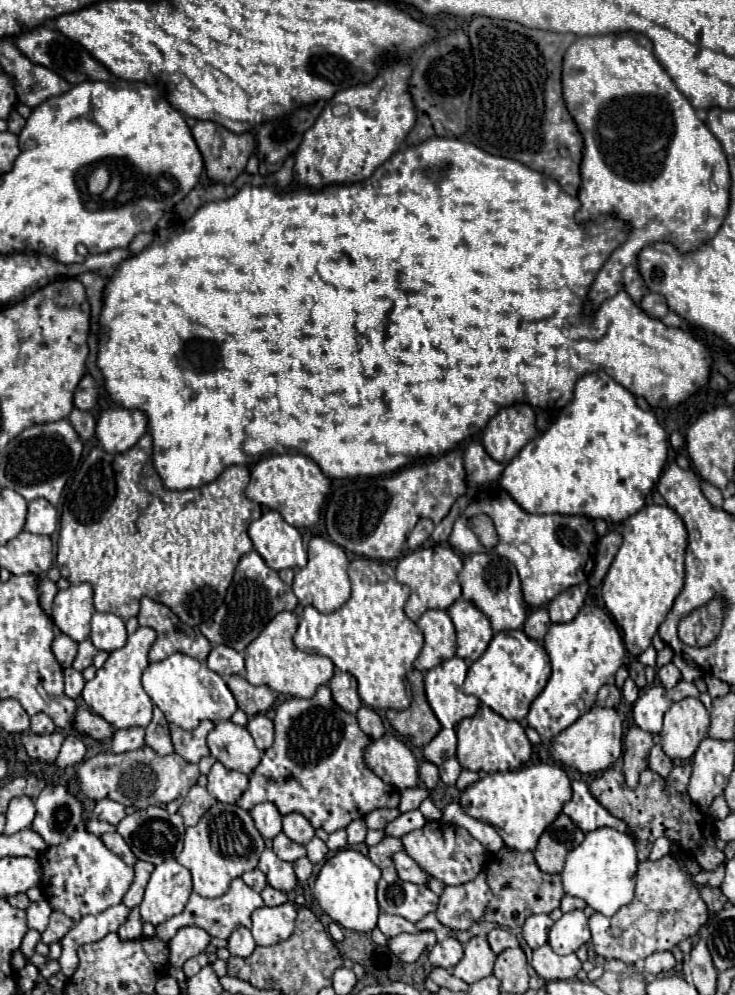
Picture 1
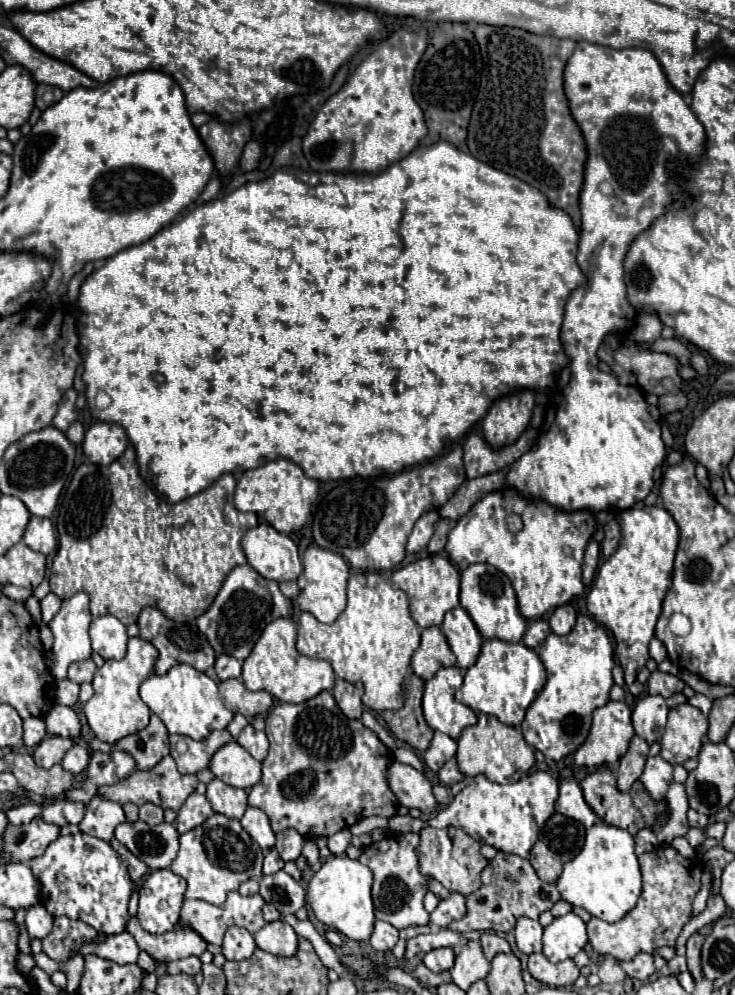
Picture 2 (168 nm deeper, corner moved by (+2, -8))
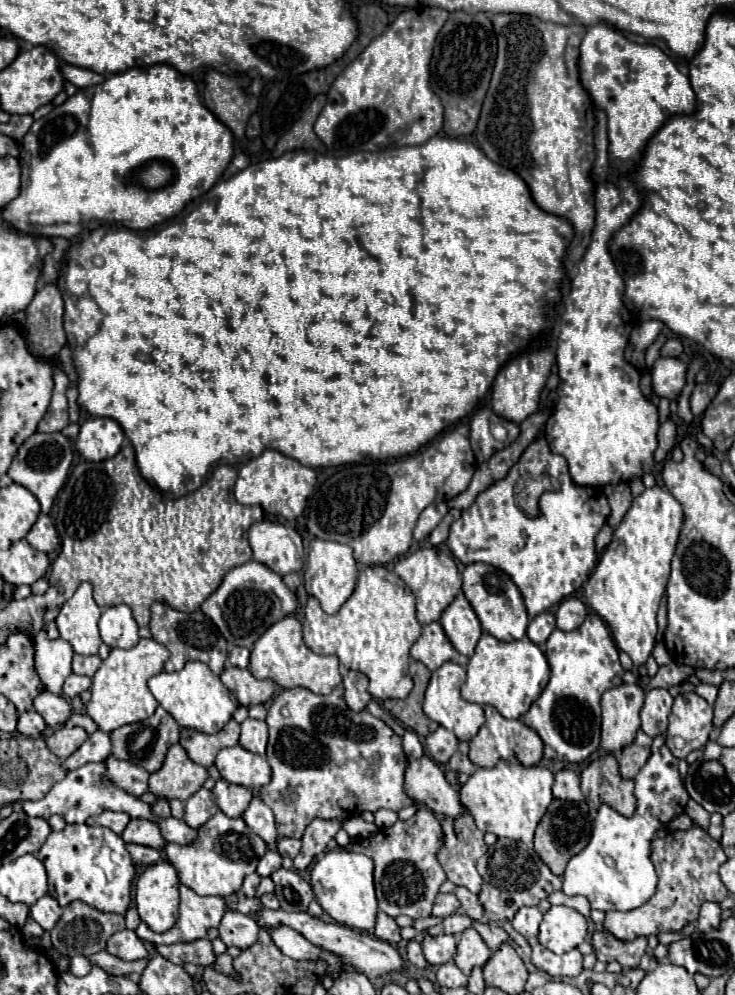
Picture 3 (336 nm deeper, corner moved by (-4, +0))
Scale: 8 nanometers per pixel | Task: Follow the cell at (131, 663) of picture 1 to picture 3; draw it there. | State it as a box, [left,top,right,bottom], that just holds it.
[87,638,169,732]

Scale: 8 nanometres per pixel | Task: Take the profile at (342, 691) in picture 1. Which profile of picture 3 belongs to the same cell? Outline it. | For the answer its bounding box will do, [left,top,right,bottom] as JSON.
[343,672,371,712]

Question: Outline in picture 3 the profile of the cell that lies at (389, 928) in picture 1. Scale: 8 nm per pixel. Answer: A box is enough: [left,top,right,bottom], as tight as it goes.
[375,912,401,944]

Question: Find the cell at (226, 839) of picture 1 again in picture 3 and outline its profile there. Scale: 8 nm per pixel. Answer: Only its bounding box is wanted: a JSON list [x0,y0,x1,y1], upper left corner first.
[165,812,267,896]

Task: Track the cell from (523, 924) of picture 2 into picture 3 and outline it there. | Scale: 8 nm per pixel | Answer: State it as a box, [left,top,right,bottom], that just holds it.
[511,906,543,940]

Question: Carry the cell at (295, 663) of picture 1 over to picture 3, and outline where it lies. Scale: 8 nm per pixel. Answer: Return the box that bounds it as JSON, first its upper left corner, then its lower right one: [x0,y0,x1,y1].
[249,616,341,694]

